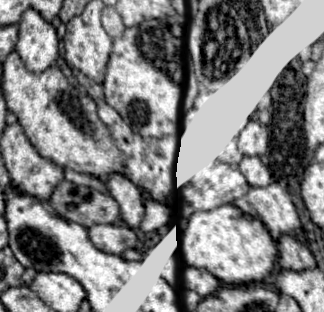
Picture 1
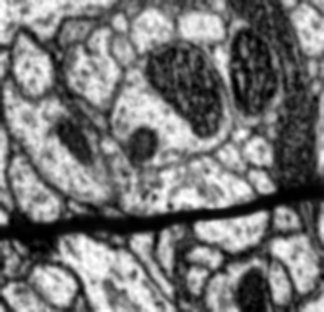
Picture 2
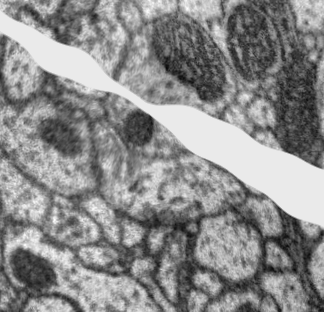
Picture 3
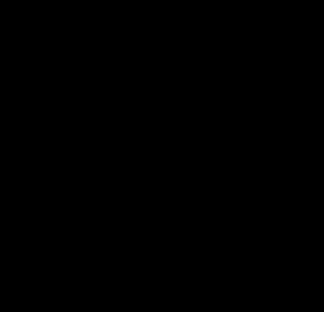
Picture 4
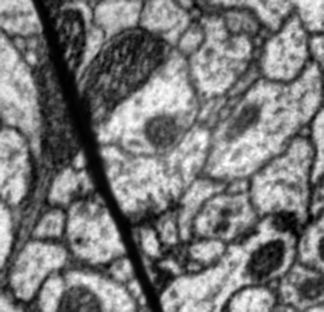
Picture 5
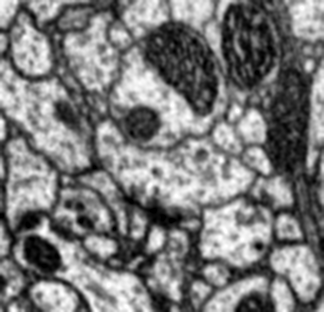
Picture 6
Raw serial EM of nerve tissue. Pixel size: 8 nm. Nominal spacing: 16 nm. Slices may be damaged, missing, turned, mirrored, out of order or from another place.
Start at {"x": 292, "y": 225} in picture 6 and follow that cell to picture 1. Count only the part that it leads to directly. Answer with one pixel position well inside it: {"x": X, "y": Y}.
{"x": 295, "y": 256}

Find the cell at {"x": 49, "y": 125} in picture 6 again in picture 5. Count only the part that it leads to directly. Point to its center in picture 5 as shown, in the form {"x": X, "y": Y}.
{"x": 271, "y": 113}

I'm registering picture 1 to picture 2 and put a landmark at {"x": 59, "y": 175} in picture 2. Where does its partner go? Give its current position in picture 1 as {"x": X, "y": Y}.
{"x": 55, "y": 146}

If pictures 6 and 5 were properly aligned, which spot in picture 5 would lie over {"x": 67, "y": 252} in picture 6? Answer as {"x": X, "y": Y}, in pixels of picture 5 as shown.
{"x": 240, "y": 257}

